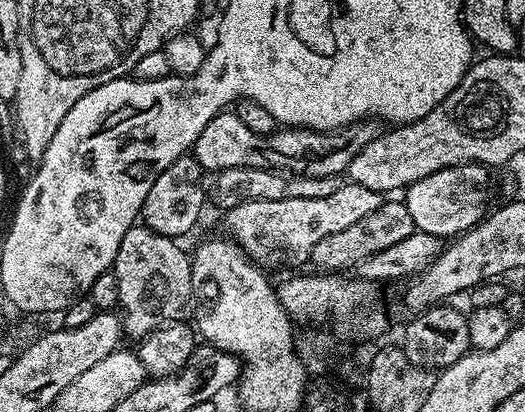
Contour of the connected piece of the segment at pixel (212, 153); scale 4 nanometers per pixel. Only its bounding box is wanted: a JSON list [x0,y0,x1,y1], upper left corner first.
[192,112,362,178]

